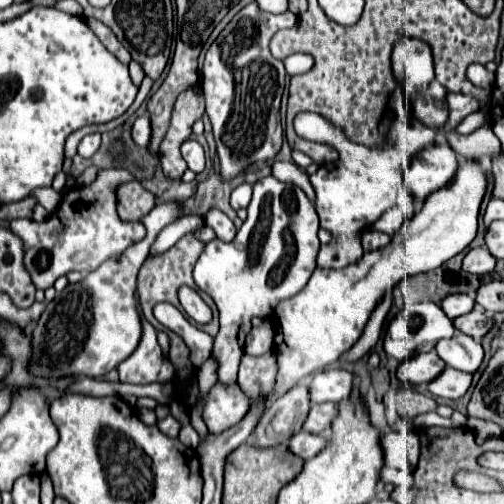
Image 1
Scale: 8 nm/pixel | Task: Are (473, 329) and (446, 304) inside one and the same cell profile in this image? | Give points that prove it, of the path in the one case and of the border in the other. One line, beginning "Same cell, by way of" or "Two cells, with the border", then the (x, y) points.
Two cells, with the border (453, 320), (457, 317), (469, 314), (477, 305)

